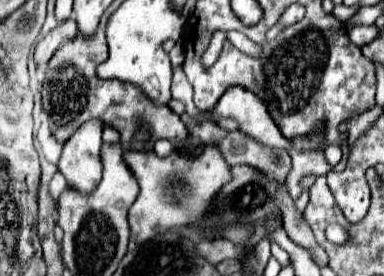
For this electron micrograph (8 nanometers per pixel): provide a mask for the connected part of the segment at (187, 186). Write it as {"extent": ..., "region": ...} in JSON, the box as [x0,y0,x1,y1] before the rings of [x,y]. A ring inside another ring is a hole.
{"extent":[122,145,230,243],"region":[[[206,145],[196,157],[188,157],[180,151],[174,151],[166,159],[156,157],[154,151],[126,151],[122,157],[140,185],[140,193],[128,211],[132,231],[130,239],[136,243],[146,243],[160,229],[198,223],[198,219],[202,219],[202,211],[206,211],[206,203],[210,203],[220,187],[230,181],[230,167],[226,167],[226,161],[214,145]]]}

